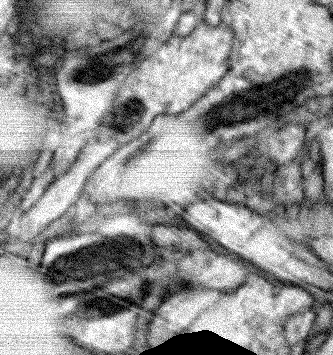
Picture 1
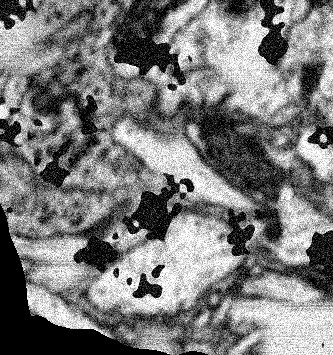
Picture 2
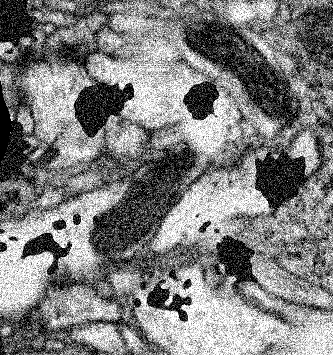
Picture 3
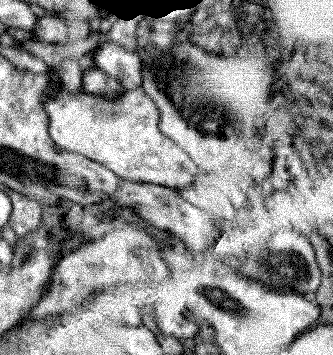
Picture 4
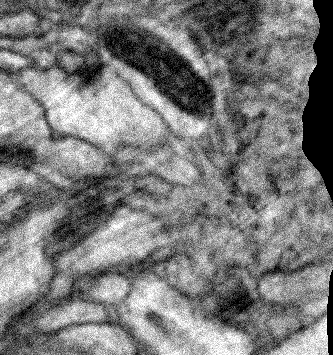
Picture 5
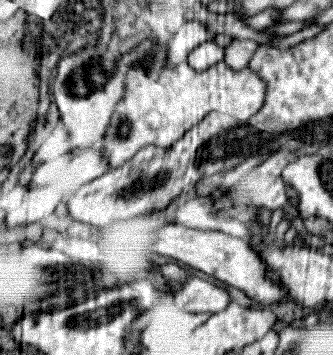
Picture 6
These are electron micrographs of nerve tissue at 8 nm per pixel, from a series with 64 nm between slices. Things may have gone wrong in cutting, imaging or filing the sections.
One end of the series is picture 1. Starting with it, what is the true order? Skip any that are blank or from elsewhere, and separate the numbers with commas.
1, 6, 4, 5, 2, 3

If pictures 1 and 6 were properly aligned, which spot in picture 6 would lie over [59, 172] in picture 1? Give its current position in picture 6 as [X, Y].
[43, 182]

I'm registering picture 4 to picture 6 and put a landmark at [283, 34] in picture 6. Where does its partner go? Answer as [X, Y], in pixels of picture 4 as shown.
[48, 50]

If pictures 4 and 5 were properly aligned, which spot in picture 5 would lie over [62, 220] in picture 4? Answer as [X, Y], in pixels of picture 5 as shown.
[49, 209]

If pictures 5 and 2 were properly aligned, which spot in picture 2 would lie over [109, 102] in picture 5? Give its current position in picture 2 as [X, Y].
[215, 33]

